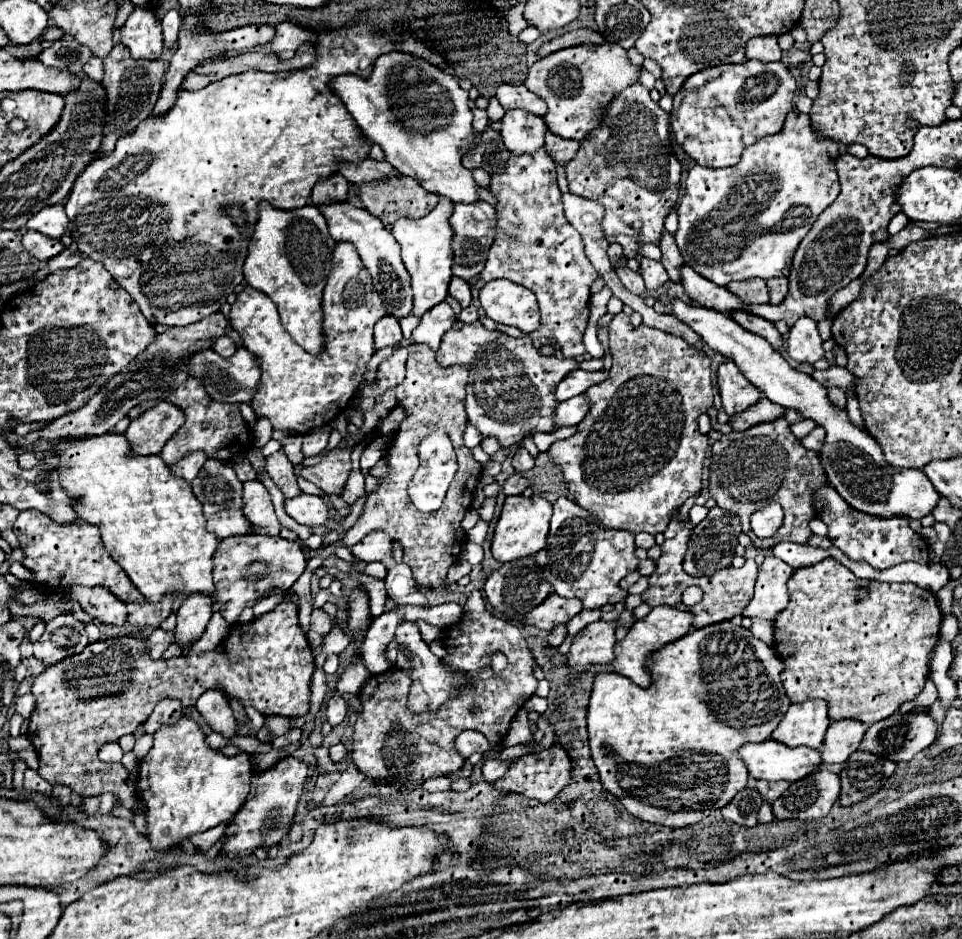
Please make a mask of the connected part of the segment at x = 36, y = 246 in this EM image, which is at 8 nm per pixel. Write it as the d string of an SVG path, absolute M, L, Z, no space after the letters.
M25 231L21 243L27 249L27 253L37 257L39 261L47 261L65 249L59 239L47 239L47 235L39 235L35 231Z

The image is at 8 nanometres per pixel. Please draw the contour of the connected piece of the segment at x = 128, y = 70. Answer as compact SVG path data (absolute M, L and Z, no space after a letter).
M117 43L111 53L103 59L105 63L105 77L103 85L107 87L107 123L103 133L117 133L119 137L127 131L133 131L135 125L139 125L143 119L147 119L159 99L163 75L167 71L165 61L145 61L145 59L133 59L123 43Z

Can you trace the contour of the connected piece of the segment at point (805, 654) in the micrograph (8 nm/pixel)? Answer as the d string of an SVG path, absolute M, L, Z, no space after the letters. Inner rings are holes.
M827 557L811 567L795 569L787 585L791 601L775 619L773 647L785 663L781 679L791 703L825 699L833 721L859 719L865 725L873 725L893 715L901 703L911 701L921 693L925 681L929 679L929 661L939 641L939 627L943 619L933 591L915 583L859 579L833 557ZM857 587L869 589L869 595L863 601L855 599Z

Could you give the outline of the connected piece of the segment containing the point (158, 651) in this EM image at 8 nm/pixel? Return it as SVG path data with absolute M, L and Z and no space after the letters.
M155 627L153 633L147 637L151 659L159 659L163 651L173 643L173 639L175 639L175 631L165 631L161 627Z

